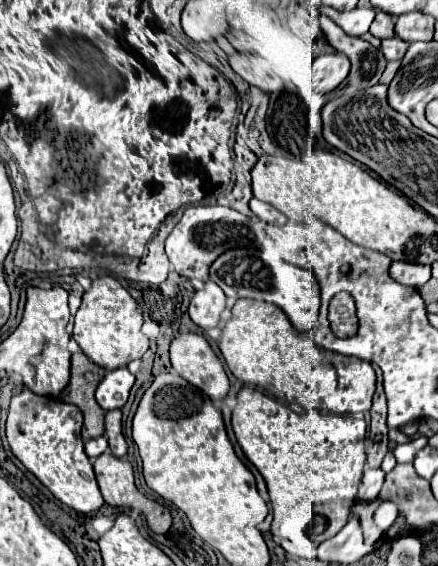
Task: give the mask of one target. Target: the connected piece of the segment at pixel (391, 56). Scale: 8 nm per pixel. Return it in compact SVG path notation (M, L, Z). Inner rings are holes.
M387 38L387 40L381 40L381 52L385 54L387 60L401 60L403 54L407 52L407 46L409 42L401 40L401 38Z

